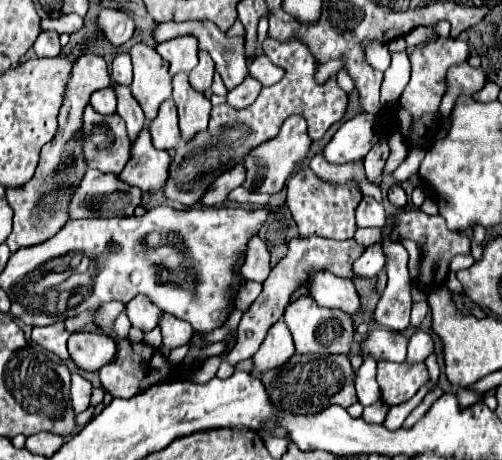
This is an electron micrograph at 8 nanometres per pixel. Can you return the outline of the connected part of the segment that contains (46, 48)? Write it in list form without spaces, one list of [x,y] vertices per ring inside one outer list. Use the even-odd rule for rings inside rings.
[[[42,32],[36,42],[34,42],[34,52],[36,56],[58,56],[60,54],[60,42],[58,42],[58,32]]]

